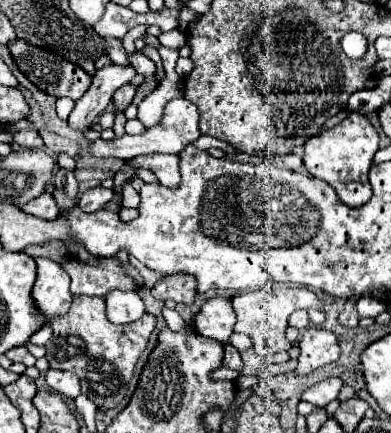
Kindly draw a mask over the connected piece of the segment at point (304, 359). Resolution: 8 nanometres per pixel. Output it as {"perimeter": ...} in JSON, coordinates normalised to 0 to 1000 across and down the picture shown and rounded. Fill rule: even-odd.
{"perimeter":[[[788,755],[772,769],[767,811],[772,815],[762,824],[762,848],[752,857],[757,866],[798,861],[803,852],[854,838],[870,824],[870,797],[859,774],[813,755]]]}

